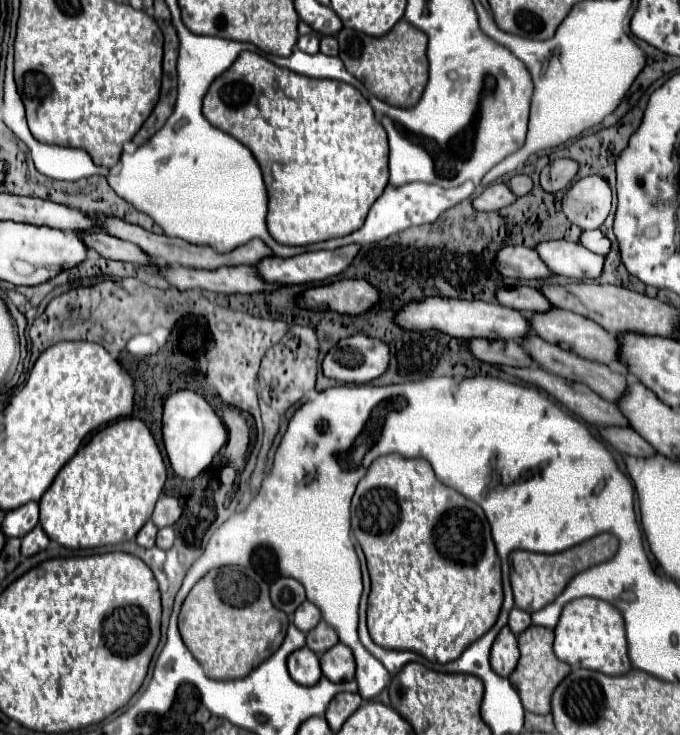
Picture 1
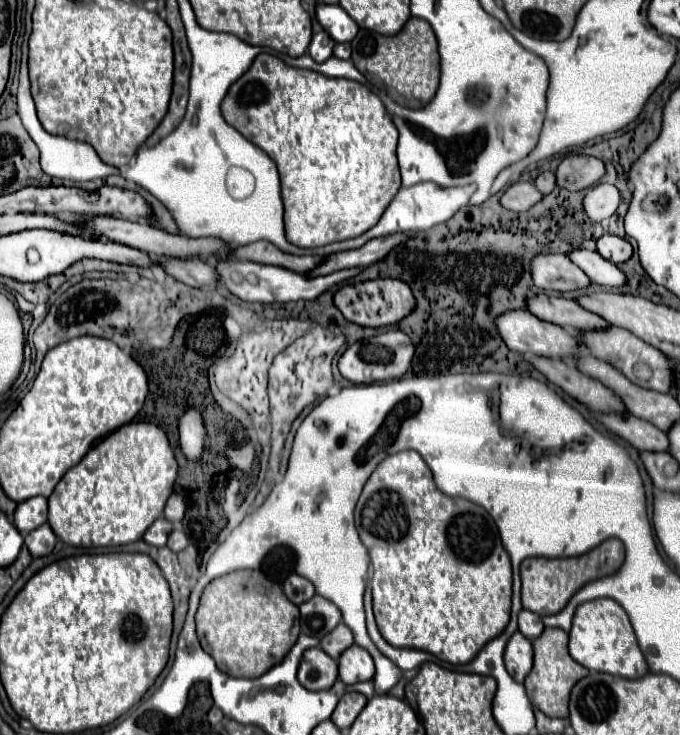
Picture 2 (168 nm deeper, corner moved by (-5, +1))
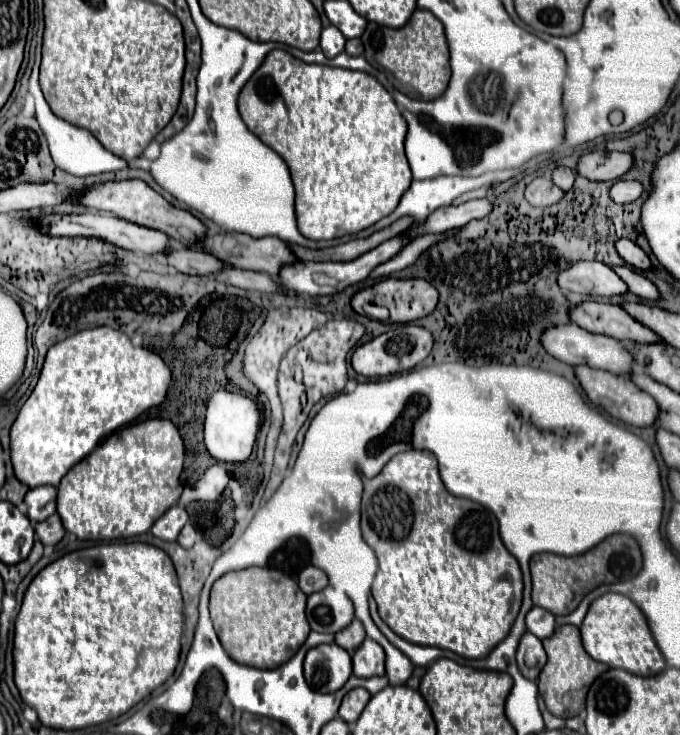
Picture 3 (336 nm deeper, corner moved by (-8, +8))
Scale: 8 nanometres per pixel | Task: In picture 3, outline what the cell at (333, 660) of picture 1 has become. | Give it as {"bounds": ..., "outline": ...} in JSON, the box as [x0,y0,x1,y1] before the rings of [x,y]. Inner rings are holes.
{"bounds":[352,638,386,678],"outline":[[[366,638],[362,646],[352,656],[354,662],[354,676],[358,678],[372,678],[372,676],[384,676],[384,662],[386,654],[384,648],[374,642],[372,638]]]}

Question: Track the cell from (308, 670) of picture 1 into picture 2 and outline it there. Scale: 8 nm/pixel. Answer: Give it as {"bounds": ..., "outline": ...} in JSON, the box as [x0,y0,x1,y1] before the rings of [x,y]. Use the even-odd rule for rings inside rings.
{"bounds":[297,647,337,689],"outline":[[[319,647],[307,649],[301,657],[297,677],[305,689],[329,689],[337,679],[337,663]]]}

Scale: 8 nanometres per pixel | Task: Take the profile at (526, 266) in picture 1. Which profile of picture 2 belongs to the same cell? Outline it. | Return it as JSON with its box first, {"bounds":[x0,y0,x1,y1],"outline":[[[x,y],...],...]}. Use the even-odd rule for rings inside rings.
{"bounds":[531,253,591,291],"outline":[[[557,253],[535,255],[531,261],[531,277],[537,287],[551,291],[573,291],[591,283],[589,277],[567,259],[567,255]]]}

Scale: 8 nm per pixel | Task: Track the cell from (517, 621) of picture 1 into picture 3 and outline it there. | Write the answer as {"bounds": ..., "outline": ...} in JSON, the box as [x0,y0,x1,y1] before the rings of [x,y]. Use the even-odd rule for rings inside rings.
{"bounds":[526,606,556,640],"outline":[[[534,606],[534,608],[528,612],[528,616],[526,616],[526,626],[528,626],[528,630],[530,630],[534,636],[538,636],[540,640],[544,640],[544,638],[552,636],[552,632],[554,632],[554,628],[556,628],[554,614],[548,612],[548,610],[544,610],[544,608]]]}

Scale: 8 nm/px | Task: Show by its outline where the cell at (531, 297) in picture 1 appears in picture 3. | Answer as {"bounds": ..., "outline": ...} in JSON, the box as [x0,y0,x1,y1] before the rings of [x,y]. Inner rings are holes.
{"bounds":[572,302,660,344],"outline":[[[584,302],[578,308],[572,308],[572,320],[594,334],[612,336],[620,342],[636,344],[660,344],[660,336],[634,320],[622,306],[604,304],[604,302]]]}

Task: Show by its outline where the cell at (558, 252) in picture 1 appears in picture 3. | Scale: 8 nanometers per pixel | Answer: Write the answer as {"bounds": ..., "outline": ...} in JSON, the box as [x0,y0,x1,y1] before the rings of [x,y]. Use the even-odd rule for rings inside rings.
{"bounds":[616,266,660,302],"outline":[[[626,266],[616,268],[616,272],[618,272],[618,276],[628,284],[628,290],[634,292],[636,296],[646,298],[646,300],[652,300],[652,302],[658,302],[658,300],[660,300],[658,288],[656,288],[648,278],[644,278],[640,272],[630,270],[630,268],[626,268]]]}

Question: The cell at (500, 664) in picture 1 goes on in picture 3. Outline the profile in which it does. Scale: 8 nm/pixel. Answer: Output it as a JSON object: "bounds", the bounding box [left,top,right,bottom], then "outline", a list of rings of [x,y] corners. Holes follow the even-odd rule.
{"bounds":[516,632,546,680],"outline":[[[526,632],[526,634],[522,636],[522,640],[520,640],[516,660],[518,660],[520,672],[522,672],[528,680],[538,680],[538,674],[540,674],[540,670],[542,670],[544,664],[546,664],[546,652],[544,652],[544,648],[542,648],[540,638],[536,638],[534,634]]]}

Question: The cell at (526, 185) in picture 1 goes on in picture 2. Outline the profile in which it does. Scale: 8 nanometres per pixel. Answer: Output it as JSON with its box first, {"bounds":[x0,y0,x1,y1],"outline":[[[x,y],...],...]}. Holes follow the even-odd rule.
{"bounds":[535,171,555,195],"outline":[[[551,171],[541,173],[541,175],[535,179],[535,187],[537,187],[543,195],[547,195],[549,191],[553,191],[553,187],[555,187],[555,173],[551,173]]]}

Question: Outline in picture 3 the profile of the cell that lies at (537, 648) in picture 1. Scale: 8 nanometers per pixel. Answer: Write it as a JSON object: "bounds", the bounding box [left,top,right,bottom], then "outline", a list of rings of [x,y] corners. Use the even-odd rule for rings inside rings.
{"bounds":[538,626,608,718],"outline":[[[558,626],[556,632],[544,640],[544,650],[548,654],[548,662],[538,678],[538,692],[546,702],[546,708],[558,718],[574,718],[580,716],[586,708],[586,694],[592,682],[608,670],[606,664],[596,662],[582,646],[580,628],[578,626]]]}

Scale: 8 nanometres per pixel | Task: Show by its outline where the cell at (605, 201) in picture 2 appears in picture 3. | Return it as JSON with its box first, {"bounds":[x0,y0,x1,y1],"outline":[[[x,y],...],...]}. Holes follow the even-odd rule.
{"bounds":[610,180,644,204],"outline":[[[618,180],[612,190],[610,190],[610,196],[616,204],[628,204],[628,202],[634,202],[636,198],[640,198],[640,194],[644,192],[644,186],[636,180]]]}

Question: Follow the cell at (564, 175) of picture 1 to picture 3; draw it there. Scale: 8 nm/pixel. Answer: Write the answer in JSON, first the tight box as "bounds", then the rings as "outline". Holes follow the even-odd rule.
{"bounds":[578,152,634,180],"outline":[[[590,152],[580,158],[578,172],[588,180],[616,180],[634,166],[634,156],[624,152]]]}

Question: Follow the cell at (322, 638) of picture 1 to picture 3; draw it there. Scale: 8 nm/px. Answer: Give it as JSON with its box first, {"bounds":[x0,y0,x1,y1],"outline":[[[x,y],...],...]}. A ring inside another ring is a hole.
{"bounds":[336,620,366,654],"outline":[[[352,620],[352,624],[344,630],[340,630],[336,634],[336,644],[340,644],[344,650],[348,650],[350,654],[364,642],[366,638],[366,632],[364,632],[364,626],[360,620]]]}

